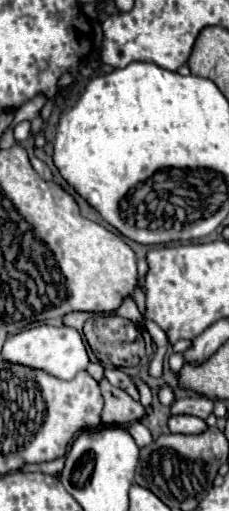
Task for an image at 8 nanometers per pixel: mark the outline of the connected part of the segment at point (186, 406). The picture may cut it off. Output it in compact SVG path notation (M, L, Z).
M188 396L188 398L178 398L172 404L172 414L192 414L198 418L208 418L212 414L212 400L204 396Z

